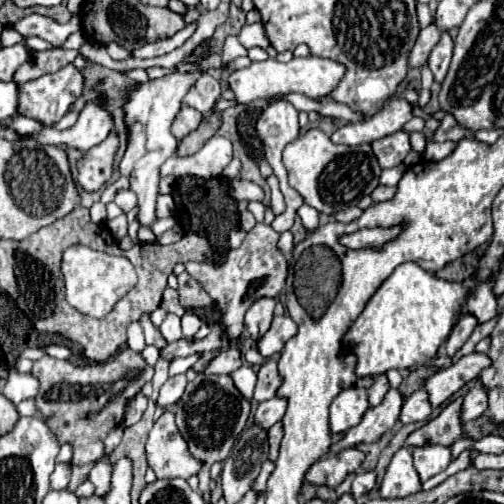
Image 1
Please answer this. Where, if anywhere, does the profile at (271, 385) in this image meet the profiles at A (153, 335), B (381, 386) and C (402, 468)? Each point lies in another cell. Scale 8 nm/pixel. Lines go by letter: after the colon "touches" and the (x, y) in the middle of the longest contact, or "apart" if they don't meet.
A: apart
B: apart
C: apart

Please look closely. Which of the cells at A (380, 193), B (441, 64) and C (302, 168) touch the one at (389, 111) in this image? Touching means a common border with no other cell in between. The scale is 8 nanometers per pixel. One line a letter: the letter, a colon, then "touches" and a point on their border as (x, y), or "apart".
A: apart
B: apart
C: touches (345, 143)

